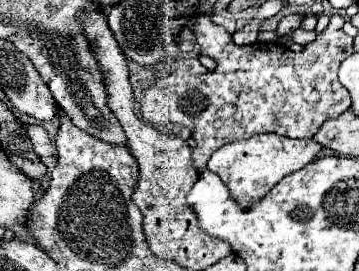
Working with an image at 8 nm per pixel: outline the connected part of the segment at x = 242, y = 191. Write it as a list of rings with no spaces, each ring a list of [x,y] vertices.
[[[255,135],[251,139],[233,141],[215,151],[207,163],[207,167],[217,173],[225,185],[231,189],[237,203],[249,207],[263,199],[263,195],[275,187],[285,175],[303,169],[311,163],[323,147],[313,139],[289,139],[281,135]]]

